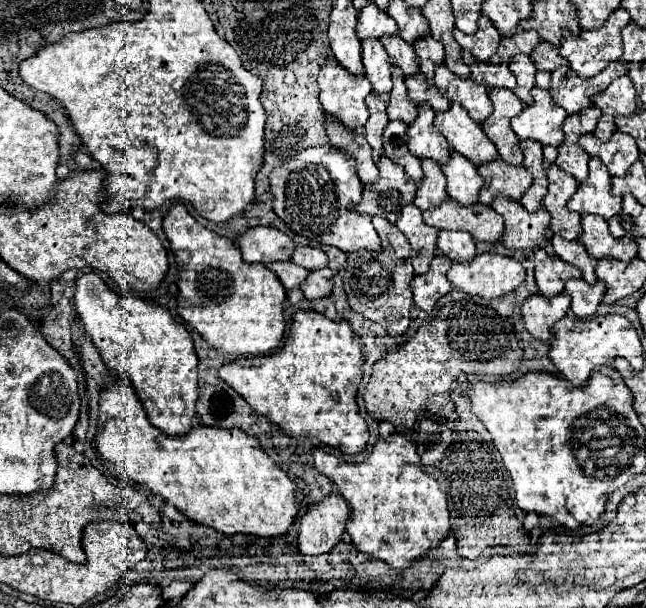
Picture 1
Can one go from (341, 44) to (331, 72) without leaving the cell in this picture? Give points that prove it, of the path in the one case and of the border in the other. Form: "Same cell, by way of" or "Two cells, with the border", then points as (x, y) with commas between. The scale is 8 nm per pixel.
Two cells, with the border (330, 51), (333, 52), (335, 60), (344, 69), (347, 69), (354, 75), (364, 74)

